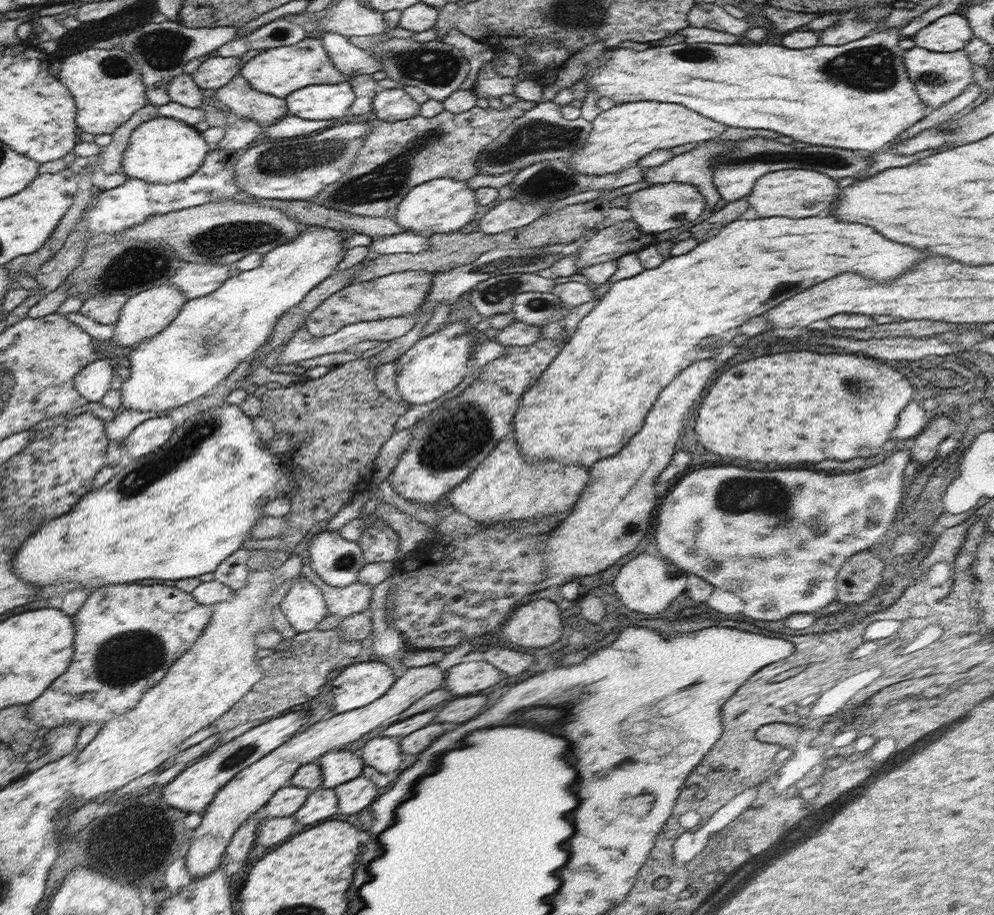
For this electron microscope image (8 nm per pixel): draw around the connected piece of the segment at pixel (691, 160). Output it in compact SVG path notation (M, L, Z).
M704 141L680 156L673 156L664 164L645 170L645 180L651 184L668 182L690 183L704 195L707 206L714 207L721 194L713 189L713 170L719 154L733 148L734 141Z

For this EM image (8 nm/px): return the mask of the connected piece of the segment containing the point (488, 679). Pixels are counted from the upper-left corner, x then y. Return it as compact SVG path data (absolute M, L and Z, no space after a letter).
M464 662L446 672L446 688L452 694L472 694L484 688L494 686L500 680L500 670L492 664L480 662Z

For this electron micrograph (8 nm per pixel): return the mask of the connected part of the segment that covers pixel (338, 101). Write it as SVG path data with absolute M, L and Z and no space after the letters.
M348 80L318 83L295 90L284 100L288 115L305 120L338 120L348 116L355 92Z

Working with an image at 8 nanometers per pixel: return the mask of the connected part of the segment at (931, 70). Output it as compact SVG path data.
M918 46L905 50L904 64L909 79L918 91L919 97L929 106L928 110L942 108L947 102L956 98L973 80L973 62L964 49L954 52L933 52Z

